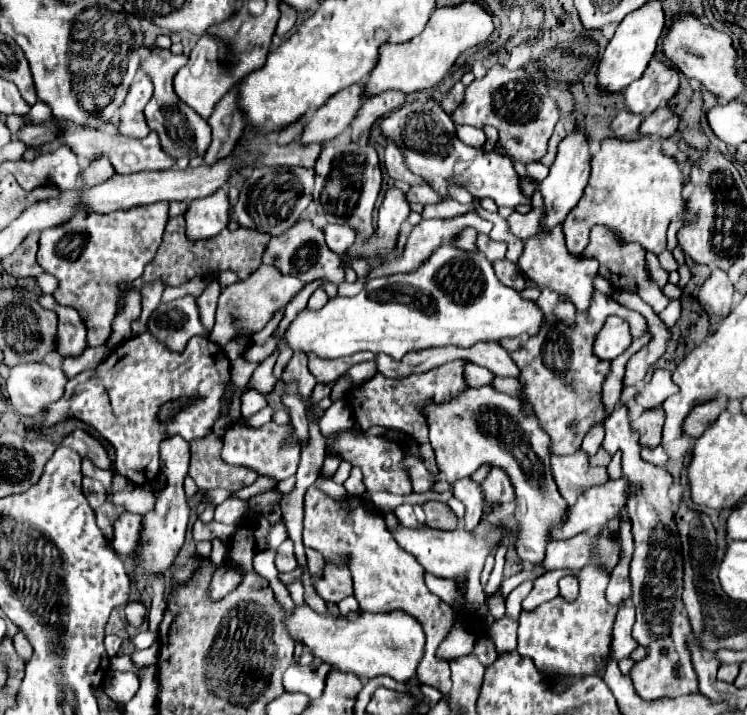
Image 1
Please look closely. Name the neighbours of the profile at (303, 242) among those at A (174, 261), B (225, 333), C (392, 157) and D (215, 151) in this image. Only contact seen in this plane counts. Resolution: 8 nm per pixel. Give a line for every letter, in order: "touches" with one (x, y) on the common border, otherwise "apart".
A: touches (264, 249)
B: touches (283, 273)
C: apart
D: apart

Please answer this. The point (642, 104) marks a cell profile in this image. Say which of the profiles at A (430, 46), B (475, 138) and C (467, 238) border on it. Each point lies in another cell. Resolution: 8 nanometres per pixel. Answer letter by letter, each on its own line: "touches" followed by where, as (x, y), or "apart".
A: apart
B: apart
C: apart

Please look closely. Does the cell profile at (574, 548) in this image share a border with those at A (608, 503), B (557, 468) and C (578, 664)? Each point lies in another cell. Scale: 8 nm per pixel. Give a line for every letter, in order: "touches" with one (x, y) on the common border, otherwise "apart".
A: touches (574, 535)
B: apart
C: touches (582, 567)

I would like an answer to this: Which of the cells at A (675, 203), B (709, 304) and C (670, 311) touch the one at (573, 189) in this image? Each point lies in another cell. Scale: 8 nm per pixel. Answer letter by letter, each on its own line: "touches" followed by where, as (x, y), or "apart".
A: touches (583, 191)
B: apart
C: apart

